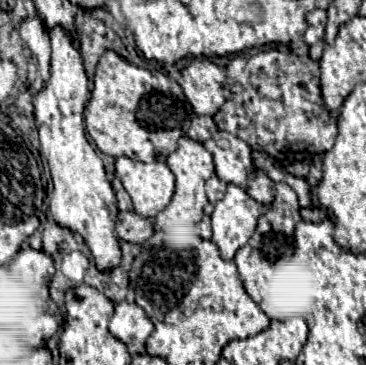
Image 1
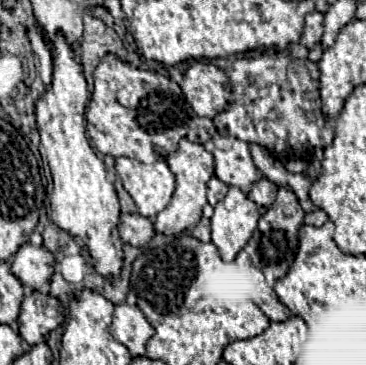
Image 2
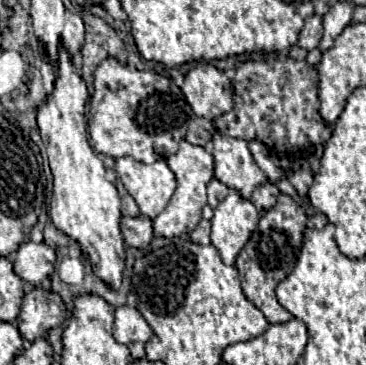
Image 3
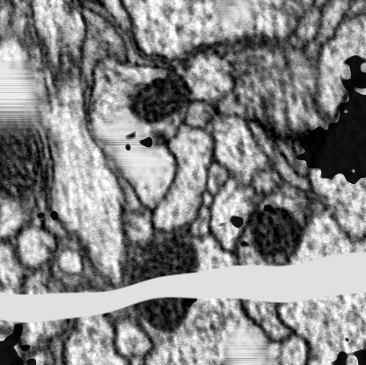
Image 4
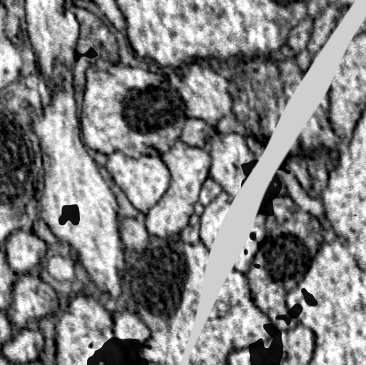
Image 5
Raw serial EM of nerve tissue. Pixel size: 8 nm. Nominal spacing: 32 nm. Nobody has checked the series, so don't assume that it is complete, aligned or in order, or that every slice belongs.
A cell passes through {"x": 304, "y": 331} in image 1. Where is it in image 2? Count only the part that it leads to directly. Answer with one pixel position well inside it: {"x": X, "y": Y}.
{"x": 268, "y": 361}

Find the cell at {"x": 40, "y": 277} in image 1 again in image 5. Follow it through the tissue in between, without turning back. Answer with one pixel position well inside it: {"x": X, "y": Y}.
{"x": 25, "y": 248}

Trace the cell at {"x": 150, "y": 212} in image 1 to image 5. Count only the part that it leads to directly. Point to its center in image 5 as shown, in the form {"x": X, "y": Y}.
{"x": 144, "y": 180}

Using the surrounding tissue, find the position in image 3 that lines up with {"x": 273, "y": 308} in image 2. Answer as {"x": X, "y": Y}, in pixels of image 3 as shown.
{"x": 273, "y": 308}

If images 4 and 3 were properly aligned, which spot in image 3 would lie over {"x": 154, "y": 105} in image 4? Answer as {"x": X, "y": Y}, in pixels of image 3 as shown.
{"x": 154, "y": 118}

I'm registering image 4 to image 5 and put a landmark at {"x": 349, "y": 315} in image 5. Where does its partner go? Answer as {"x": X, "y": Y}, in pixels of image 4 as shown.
{"x": 342, "y": 325}

